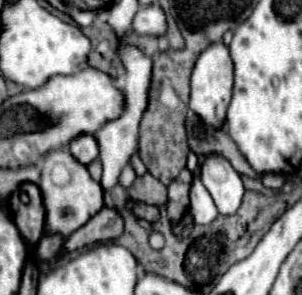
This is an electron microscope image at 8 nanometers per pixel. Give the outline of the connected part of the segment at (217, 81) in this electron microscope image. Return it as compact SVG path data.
M222 42L210 44L210 48L206 48L206 52L202 52L202 56L196 60L196 66L190 78L190 110L204 124L214 128L220 128L224 124L226 108L232 98L232 78L234 78L234 66L232 66L228 48Z

